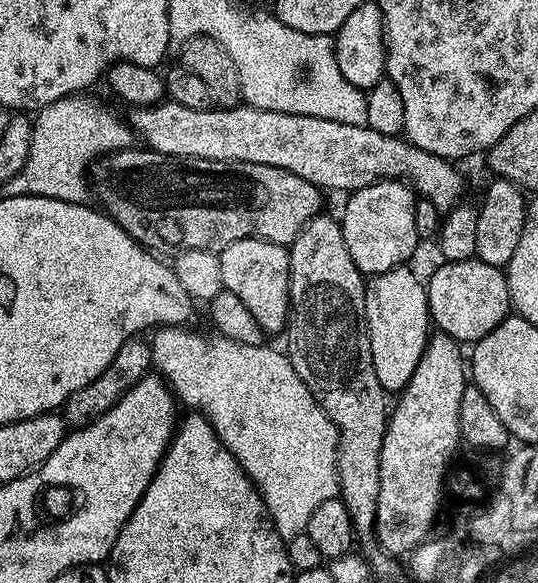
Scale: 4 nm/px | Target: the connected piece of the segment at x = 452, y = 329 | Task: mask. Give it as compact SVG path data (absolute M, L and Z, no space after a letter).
M477 258L452 260L440 263L440 265L440 268L432 274L431 280L426 281L427 310L431 314L431 323L438 331L452 336L460 345L474 345L475 341L485 338L485 334L489 334L489 330L493 330L493 326L500 324L512 311L504 269L489 266Z

